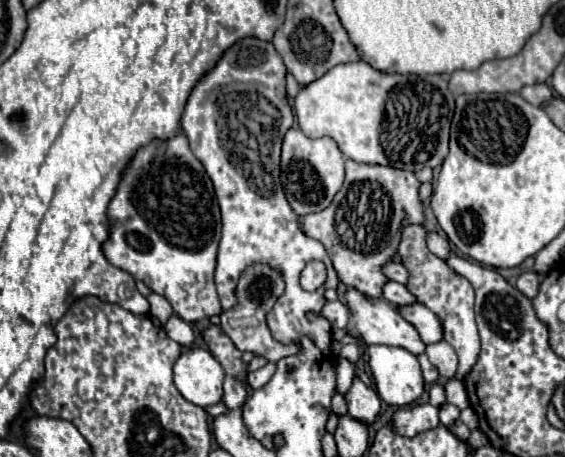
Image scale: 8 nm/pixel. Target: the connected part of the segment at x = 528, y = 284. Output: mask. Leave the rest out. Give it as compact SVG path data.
M525 272L517 278L517 290L523 292L527 298L533 298L537 292L539 292L539 280L537 280L537 274L535 272Z

